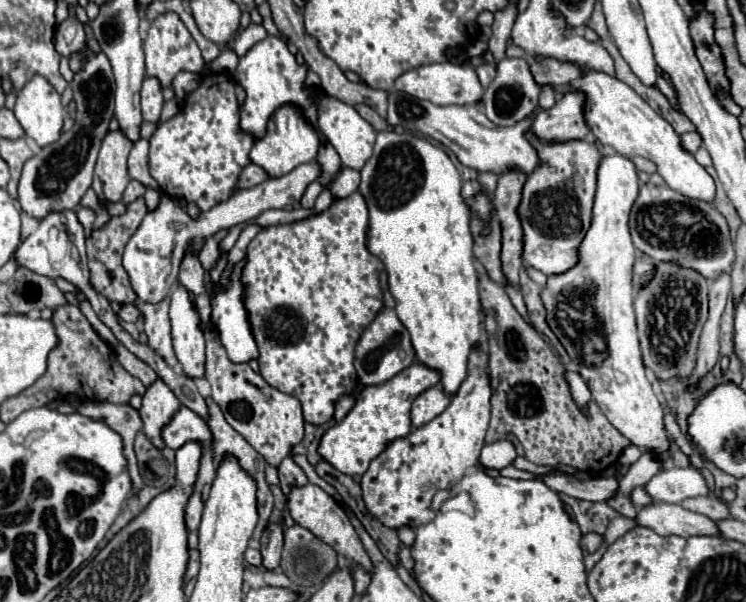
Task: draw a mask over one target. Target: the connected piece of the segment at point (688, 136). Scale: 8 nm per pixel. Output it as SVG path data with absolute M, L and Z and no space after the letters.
M684 133L684 135L680 135L680 139L682 139L682 149L686 149L688 153L696 153L696 149L702 143L698 133Z

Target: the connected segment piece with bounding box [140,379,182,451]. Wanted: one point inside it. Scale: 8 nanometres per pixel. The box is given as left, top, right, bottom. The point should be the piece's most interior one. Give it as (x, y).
(159, 404)

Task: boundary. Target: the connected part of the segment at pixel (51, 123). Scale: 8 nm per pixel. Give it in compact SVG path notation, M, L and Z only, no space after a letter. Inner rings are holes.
M40 75L32 77L18 93L14 115L20 121L24 135L34 139L38 147L52 145L58 141L64 125L64 109L60 95Z

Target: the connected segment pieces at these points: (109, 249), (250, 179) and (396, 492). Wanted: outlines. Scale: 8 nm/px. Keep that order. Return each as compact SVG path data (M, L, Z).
M136 199L134 203L128 205L128 211L120 217L112 217L102 229L98 231L92 231L90 239L86 241L86 249L88 249L88 267L90 267L90 283L94 285L94 289L98 293L102 293L108 301L118 301L120 305L126 305L126 303L134 303L136 301L136 293L134 289L130 287L130 281L128 281L128 275L122 267L122 251L128 243L128 239L136 233L136 229L140 227L144 215L146 215L146 205L144 205L144 199Z
M246 165L238 177L238 183L236 183L236 191L242 191L242 189L250 189L262 181L266 181L268 175L264 169L260 169L258 165Z
M474 349L470 353L468 377L460 385L458 393L452 395L452 401L444 413L434 417L424 427L412 429L408 437L392 441L372 463L370 469L362 475L362 499L366 511L382 525L390 529L402 529L424 525L434 519L432 495L436 489L450 489L452 481L460 481L470 465L478 465L480 449L484 445L484 435L490 421L490 379L486 375L488 355Z

